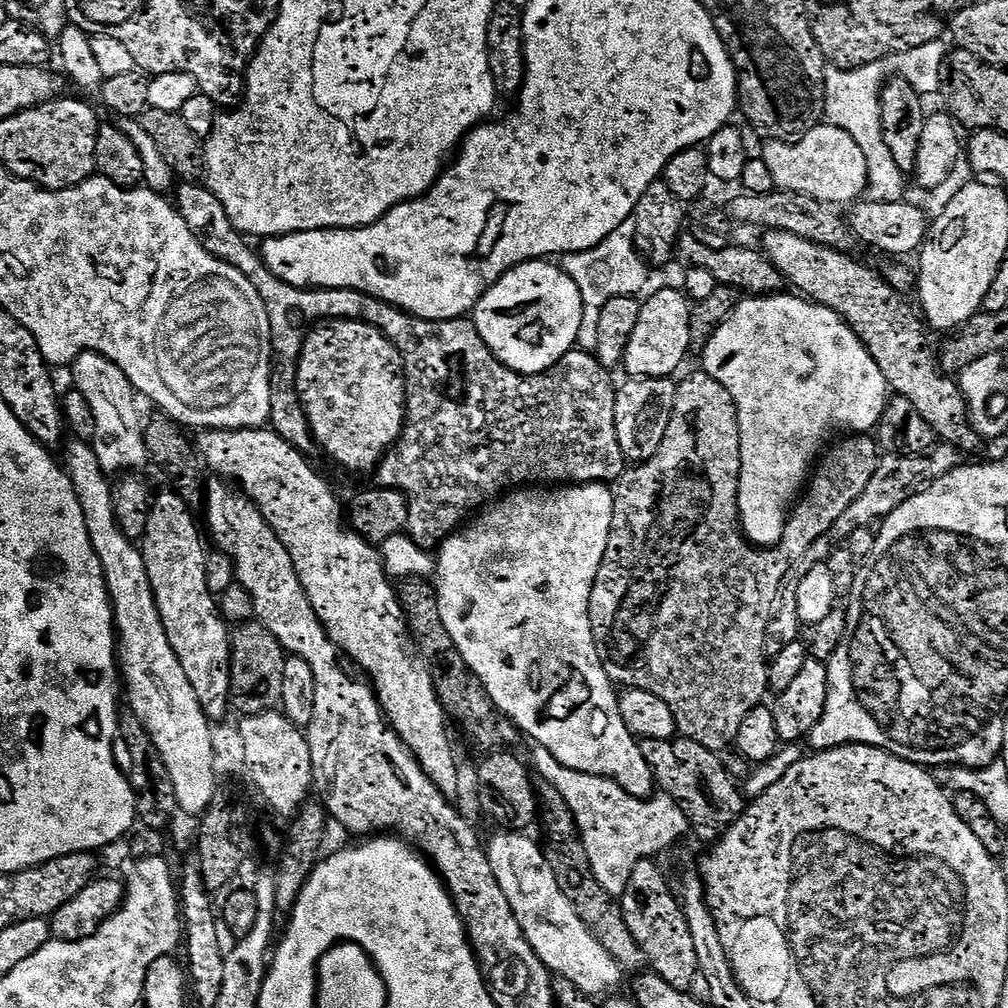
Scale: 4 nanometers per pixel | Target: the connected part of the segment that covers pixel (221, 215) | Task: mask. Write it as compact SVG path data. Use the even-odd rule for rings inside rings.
M184 182L184 183L181 183L179 186L181 188L178 189L176 192L176 200L174 199L174 204L175 204L175 207L179 211L180 217L182 219L184 219L184 221L186 222L186 226L190 226L192 228L193 232L195 232L197 234L203 234L202 243L203 243L204 249L206 249L207 252L211 253L211 255L213 257L215 257L217 260L222 260L222 261L226 262L227 264L234 266L234 268L238 269L239 272L244 277L246 277L249 282L251 282L251 285L254 286L254 288L256 290L258 290L258 294L263 300L264 309L266 309L266 311L267 311L268 325L271 328L271 334L274 334L276 337L286 336L287 338L292 339L294 337L294 334L297 334L298 332L306 332L306 329L308 326L308 324L306 323L306 320L316 320L316 321L312 321L312 322L318 322L321 320L329 320L329 319L363 320L364 323L370 323L371 325L373 325L375 327L379 327L380 331L387 336L391 335L393 333L394 325L392 326L392 316L391 316L391 314L393 315L393 313L391 311L388 311L389 313L384 312L380 316L380 308L382 309L382 304L381 304L381 301L379 301L377 298L368 296L364 292L350 291L348 289L301 289L301 288L290 287L288 284L280 281L280 279L278 279L277 276L274 275L273 272L269 271L269 269L267 267L265 267L263 259L257 254L257 251L255 254L255 252L248 246L249 241L241 233L239 233L235 230L227 230L228 232L208 232L205 234L204 231L206 231L207 228L211 226L211 224L222 224L222 226L228 224L228 215L226 214L224 207L222 206L222 204L220 202L218 202L218 198L215 196L215 194L213 194L213 192L210 191L210 189L208 189L203 183Z

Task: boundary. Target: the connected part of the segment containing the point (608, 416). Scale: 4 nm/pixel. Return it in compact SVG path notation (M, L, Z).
M461 318L448 320L448 328L432 328L432 332L428 332L428 336L420 336L420 356L424 356L424 368L420 368L420 376L424 376L424 384L436 384L435 396L440 396L440 392L444 392L444 396L448 396L448 400L464 400L464 404L468 404L468 412L472 412L472 404L480 404L480 408L488 408L488 428L484 428L483 445L489 446L489 454L492 460L496 460L496 464L492 464L492 468L496 468L496 490L500 495L505 490L521 486L571 486L593 482L616 482L624 475L626 461L622 446L618 446L616 415L612 412L614 388L608 385L608 380L604 377L606 369L593 353L573 350L567 352L554 367L548 368L545 372L539 372L533 376L522 376L519 372L514 372L511 368L500 363L493 356L491 350L481 342L480 335L475 330L470 330L469 321Z

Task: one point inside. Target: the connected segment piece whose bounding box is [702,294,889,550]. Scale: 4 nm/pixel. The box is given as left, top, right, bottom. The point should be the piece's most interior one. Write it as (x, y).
(796, 372)

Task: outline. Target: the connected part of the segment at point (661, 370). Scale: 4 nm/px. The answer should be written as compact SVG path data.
M664 288L656 292L647 301L643 301L640 317L638 317L632 333L628 336L622 357L622 368L632 378L668 378L672 371L684 360L684 348L675 344L676 327L687 321L690 311L690 300L683 291L675 292L672 288Z

